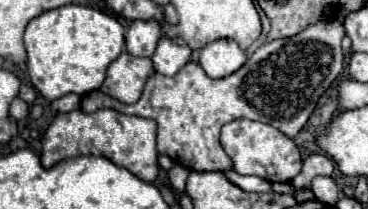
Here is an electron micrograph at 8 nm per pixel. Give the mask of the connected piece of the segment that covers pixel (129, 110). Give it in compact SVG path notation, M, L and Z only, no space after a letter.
M319 21L299 35L261 45L247 63L229 77L211 79L199 63L189 61L171 77L159 77L159 73L149 75L137 103L125 105L103 91L91 91L81 97L81 111L93 113L107 107L125 115L155 119L159 127L157 151L161 155L171 157L175 163L191 171L231 171L233 161L219 143L221 127L235 119L251 119L269 123L293 139L307 123L317 99L343 69L343 37L345 27L341 21Z

